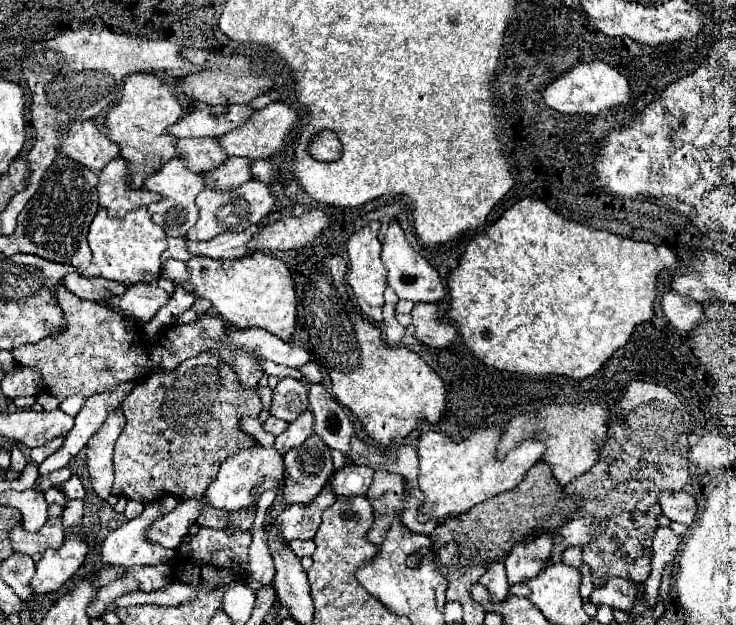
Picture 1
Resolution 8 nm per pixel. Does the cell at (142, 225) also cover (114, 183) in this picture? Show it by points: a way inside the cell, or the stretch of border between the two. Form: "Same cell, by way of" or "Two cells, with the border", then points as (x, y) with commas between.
Two cells, with the border (100, 209), (105, 209), (107, 214), (110, 214), (112, 217), (125, 217), (130, 211), (143, 206), (147, 207)

